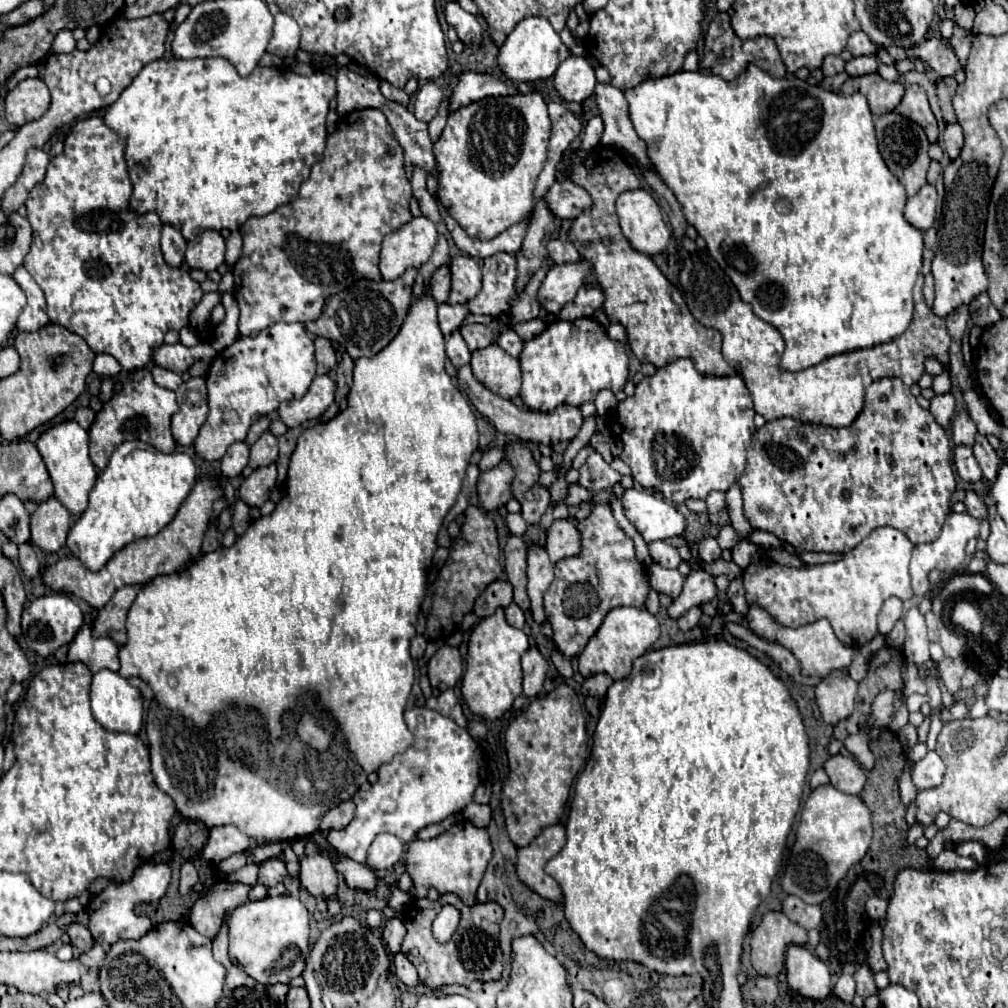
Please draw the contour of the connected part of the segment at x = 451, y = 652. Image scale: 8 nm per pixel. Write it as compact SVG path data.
M442 646L428 662L428 678L432 688L436 690L454 688L460 676L462 676L462 658L458 648Z

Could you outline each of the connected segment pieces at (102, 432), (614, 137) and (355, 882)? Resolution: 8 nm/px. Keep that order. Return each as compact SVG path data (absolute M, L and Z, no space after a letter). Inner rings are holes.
M148 368L130 372L128 378L122 382L122 390L104 404L104 408L96 414L96 418L88 430L90 458L96 464L96 468L102 472L106 468L114 448L118 448L126 440L142 440L142 442L156 446L158 450L164 450L166 454L174 452L176 440L170 432L170 420L176 410L178 410L176 394L172 390L156 386Z
M598 84L594 94L596 94L596 104L600 108L600 116L604 120L602 144L608 144L616 150L620 150L620 148L628 150L640 166L656 172L652 160L648 158L646 142L640 140L632 128L632 122L628 118L628 102L624 98L624 92L610 86L610 84Z
M340 856L340 860L336 862L336 868L340 874L344 874L346 884L350 888L360 888L360 890L374 890L376 886L376 874L366 866L366 864L358 864L346 856Z

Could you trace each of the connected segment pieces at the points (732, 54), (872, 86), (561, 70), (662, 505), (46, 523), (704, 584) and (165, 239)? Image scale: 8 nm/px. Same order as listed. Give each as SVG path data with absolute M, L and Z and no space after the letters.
M716 14L716 18L710 22L710 28L706 32L706 44L704 44L704 58L698 66L698 72L702 74L716 74L724 80L734 80L738 78L750 64L762 68L764 72L768 72L770 76L774 78L784 78L786 76L786 66L780 58L780 52L778 52L778 46L776 42L772 42L772 38L768 36L758 36L758 38L752 38L752 40L740 40L732 26L730 26L730 18L728 14Z
M866 74L858 78L848 78L842 84L840 92L842 94L860 92L868 98L872 114L886 114L900 104L906 88L902 82L886 82L878 74Z
M570 56L558 66L554 86L566 102L584 102L594 92L596 76L586 58Z
M626 490L622 496L626 518L636 526L646 542L666 540L686 530L686 518L674 504L658 500L646 490Z
M56 496L40 502L36 512L30 516L32 544L42 548L44 552L58 552L66 542L70 520L72 514L62 506Z
M692 570L684 582L682 594L668 608L668 614L670 618L680 618L686 610L700 606L704 602L710 602L712 598L716 598L716 594L718 594L718 588L714 584L714 576L710 576L704 570Z
M164 224L164 228L162 228L162 254L164 254L164 260L170 266L182 266L184 250L186 250L184 236L172 224Z

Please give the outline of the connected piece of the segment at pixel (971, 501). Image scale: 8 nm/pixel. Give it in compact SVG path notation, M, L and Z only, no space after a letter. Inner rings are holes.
M966 492L964 504L966 504L966 512L968 512L972 518L976 518L976 520L986 520L986 516L988 516L986 504L982 502L982 498L978 498L976 492Z

